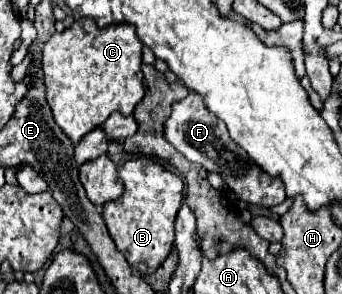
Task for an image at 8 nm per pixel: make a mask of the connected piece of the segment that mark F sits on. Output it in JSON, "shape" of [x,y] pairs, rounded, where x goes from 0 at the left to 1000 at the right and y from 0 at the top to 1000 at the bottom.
{"shape":[[[556,316],[544,337],[520,344],[503,364],[503,391],[485,412],[485,473],[550,548],[596,561],[608,582],[643,588],[655,622],[696,663],[696,677],[725,684],[725,690],[749,690],[749,697],[772,697],[772,704],[819,697],[836,677],[830,629],[819,622],[819,609],[784,602],[778,588],[766,588],[754,575],[754,561],[743,548],[731,548],[731,534],[673,473],[655,412],[643,412],[632,391],[620,391],[602,371],[596,337],[585,323]]]}

